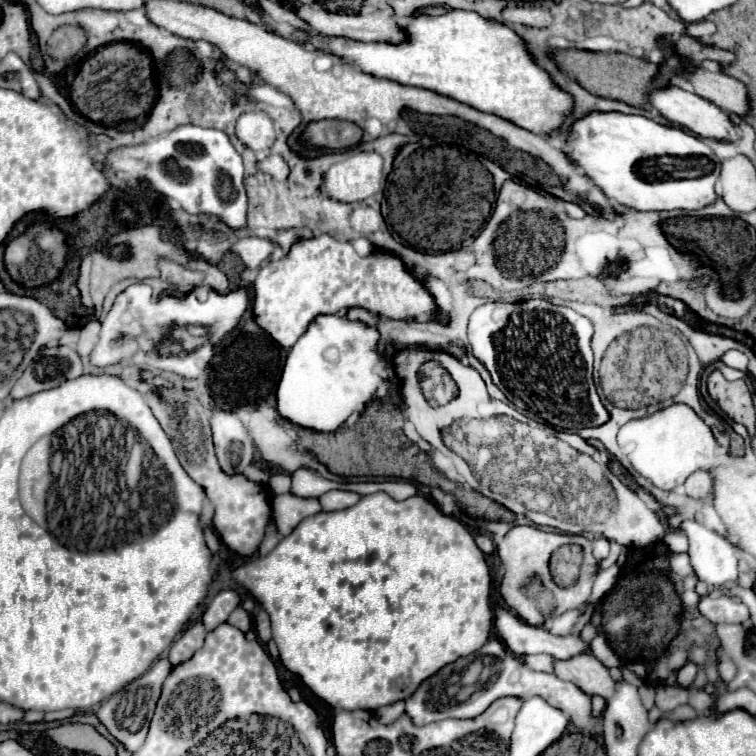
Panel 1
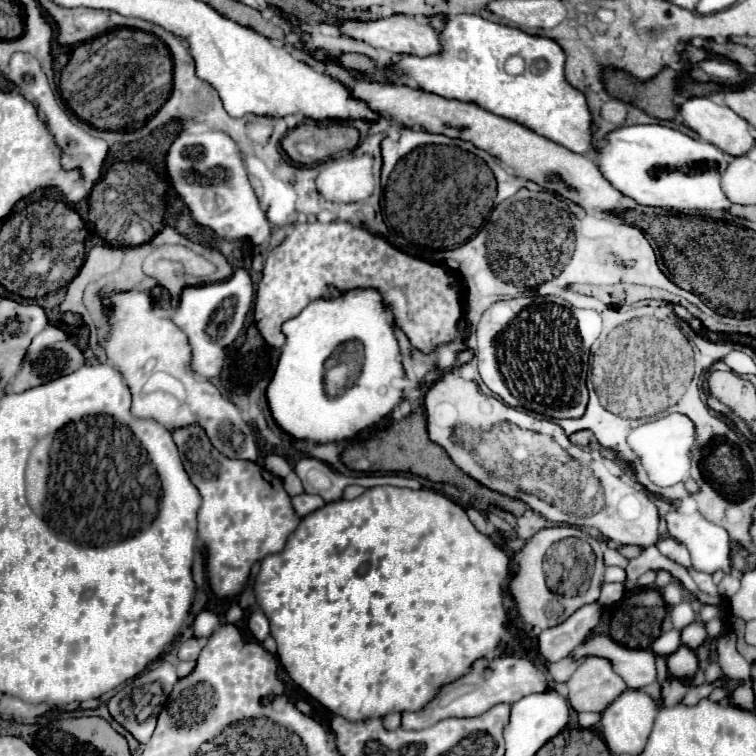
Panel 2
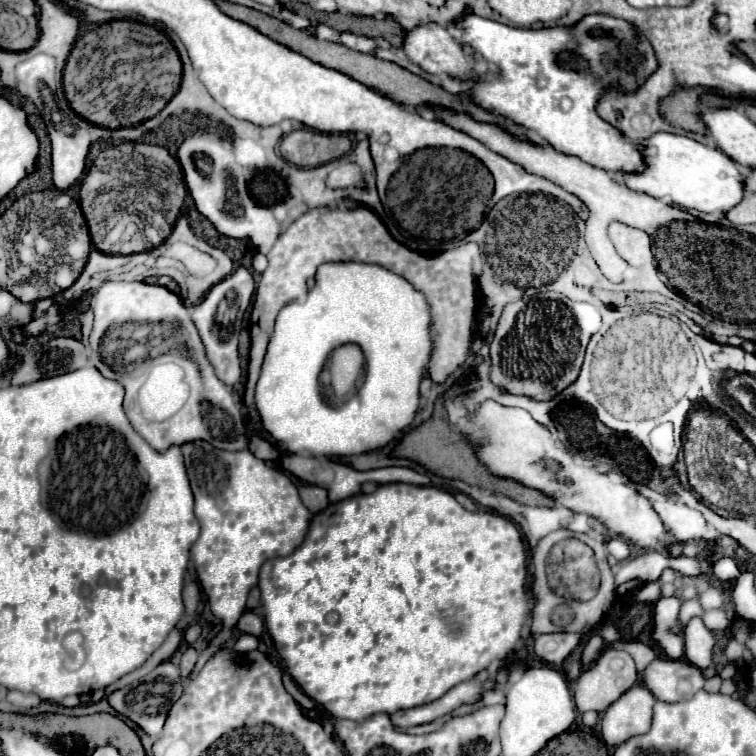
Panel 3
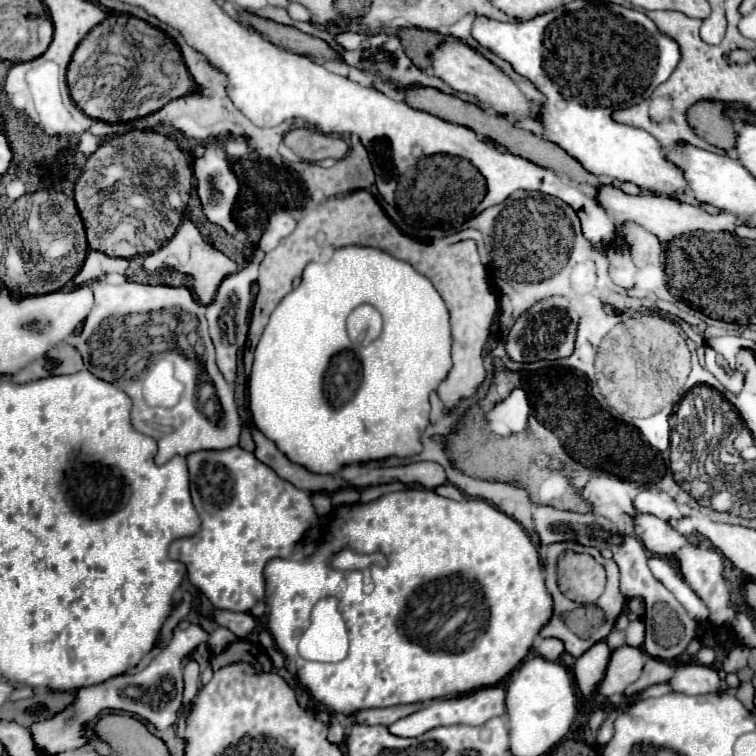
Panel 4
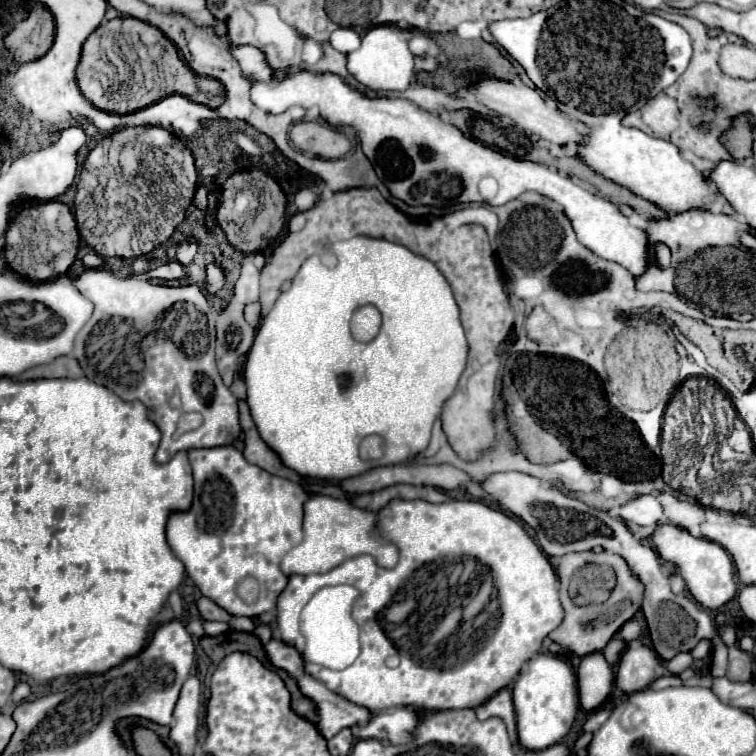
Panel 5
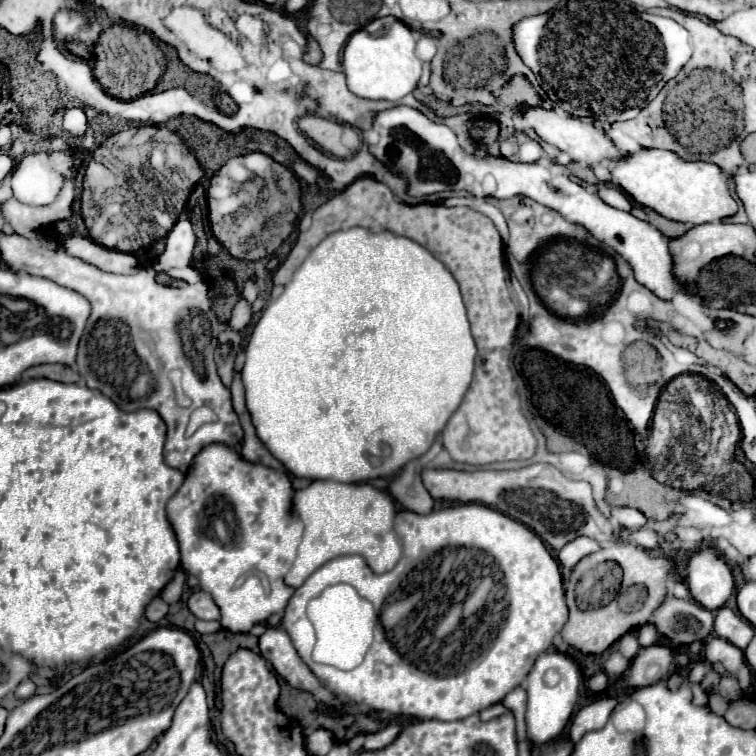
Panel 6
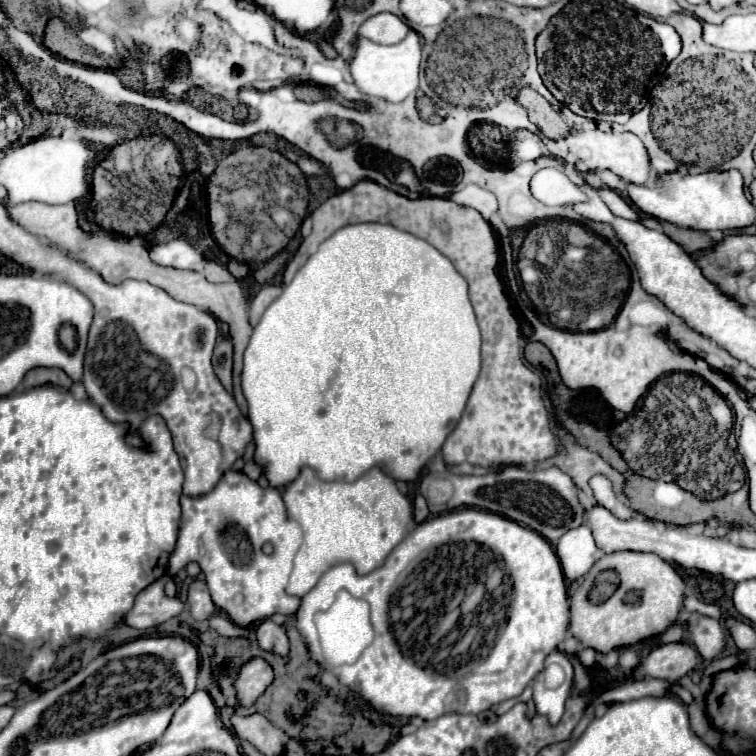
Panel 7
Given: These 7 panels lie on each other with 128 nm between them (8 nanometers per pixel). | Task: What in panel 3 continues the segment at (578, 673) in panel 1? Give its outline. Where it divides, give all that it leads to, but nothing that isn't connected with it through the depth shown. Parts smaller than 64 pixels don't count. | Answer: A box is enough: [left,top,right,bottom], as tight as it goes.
[574,650,636,714]

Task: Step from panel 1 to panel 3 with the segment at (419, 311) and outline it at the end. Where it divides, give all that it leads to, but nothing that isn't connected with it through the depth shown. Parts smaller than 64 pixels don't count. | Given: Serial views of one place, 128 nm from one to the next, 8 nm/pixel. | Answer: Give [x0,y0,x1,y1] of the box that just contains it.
[244,206,478,408]

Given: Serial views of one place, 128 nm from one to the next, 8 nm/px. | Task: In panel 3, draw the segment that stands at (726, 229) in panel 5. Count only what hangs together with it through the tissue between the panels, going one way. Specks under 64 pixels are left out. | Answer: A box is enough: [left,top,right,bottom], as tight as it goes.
[426,106,694,236]

